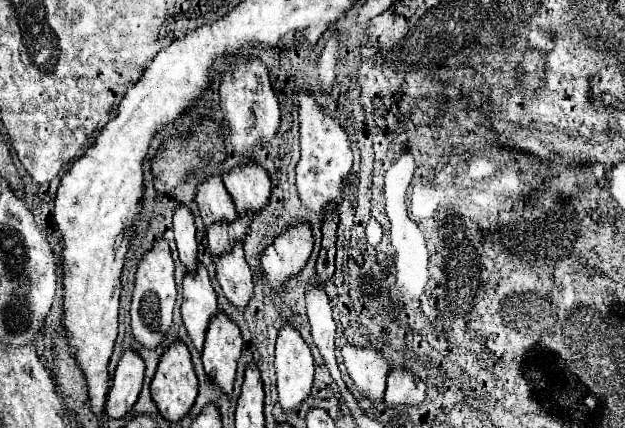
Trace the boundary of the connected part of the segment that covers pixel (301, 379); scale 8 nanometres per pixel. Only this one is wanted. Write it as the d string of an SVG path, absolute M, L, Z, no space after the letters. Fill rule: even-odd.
M288 324L278 334L274 366L278 376L278 402L282 410L298 410L312 388L314 358L302 336Z

